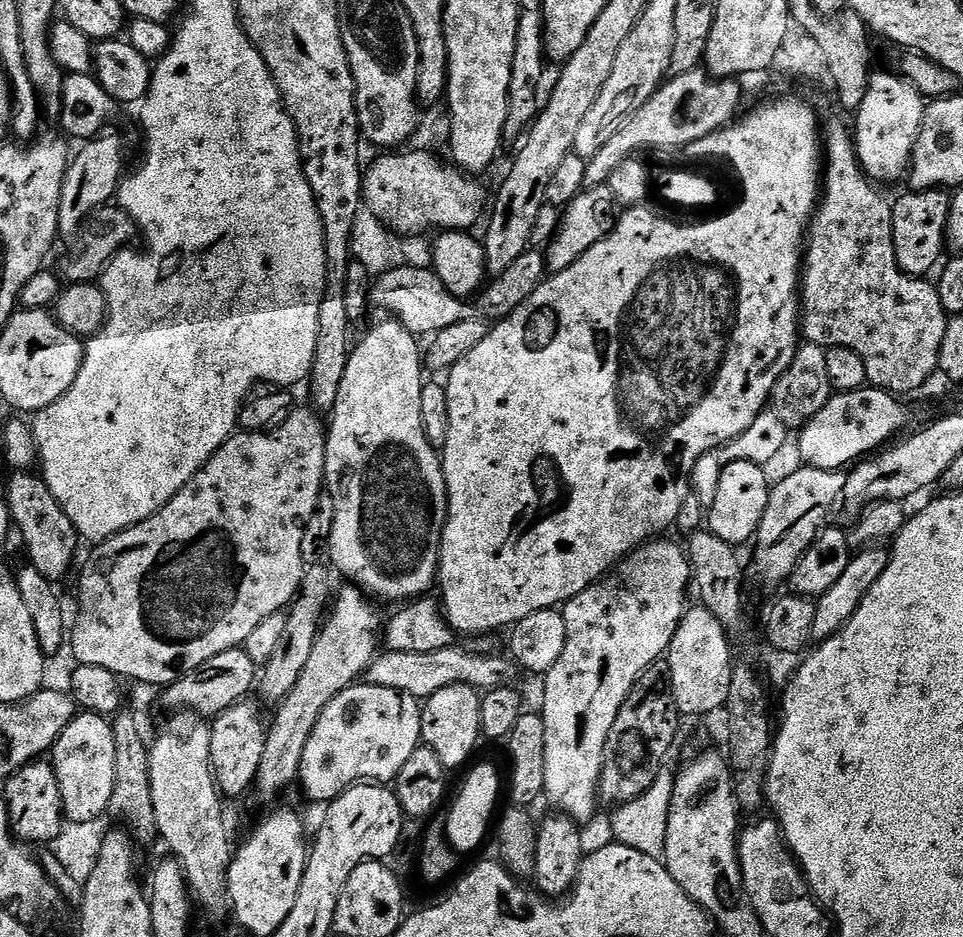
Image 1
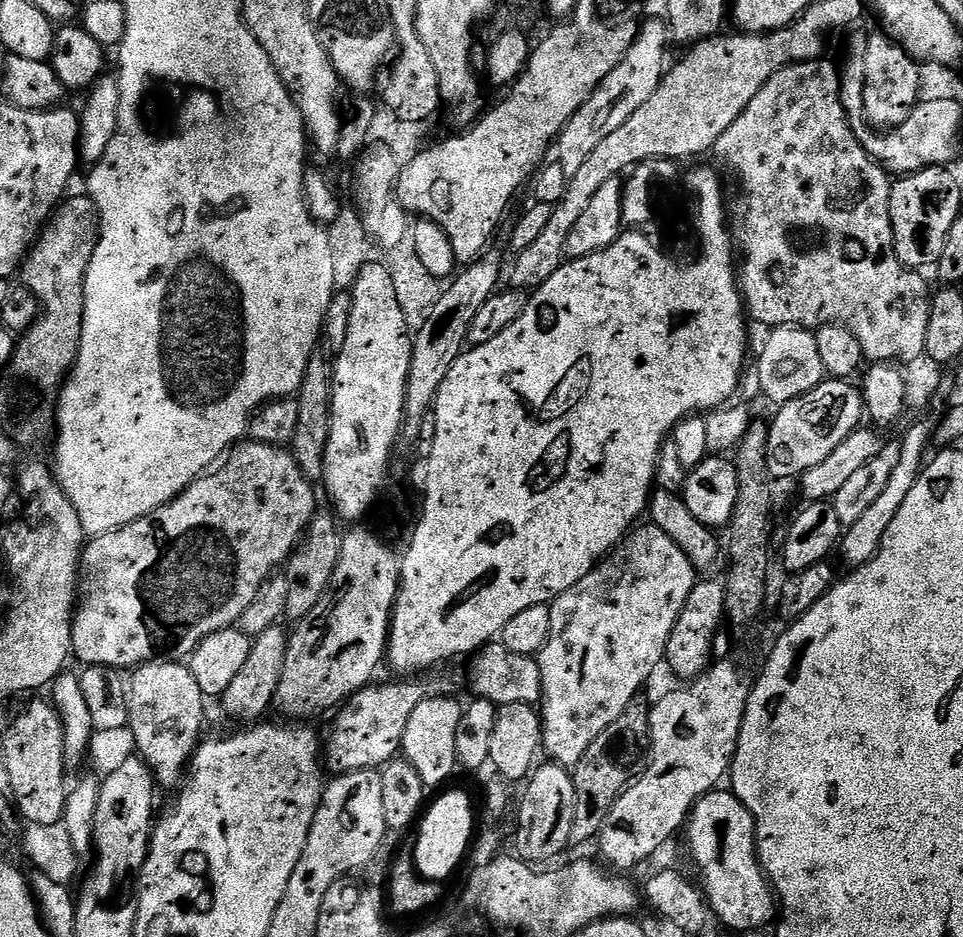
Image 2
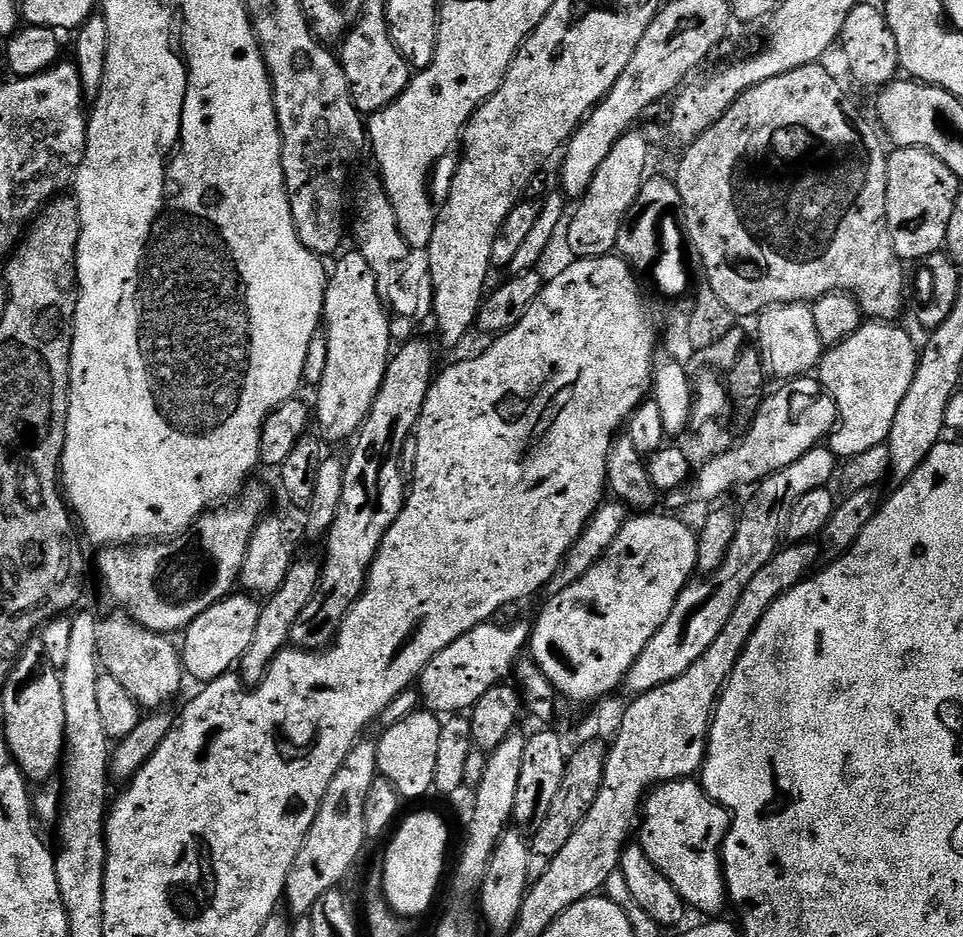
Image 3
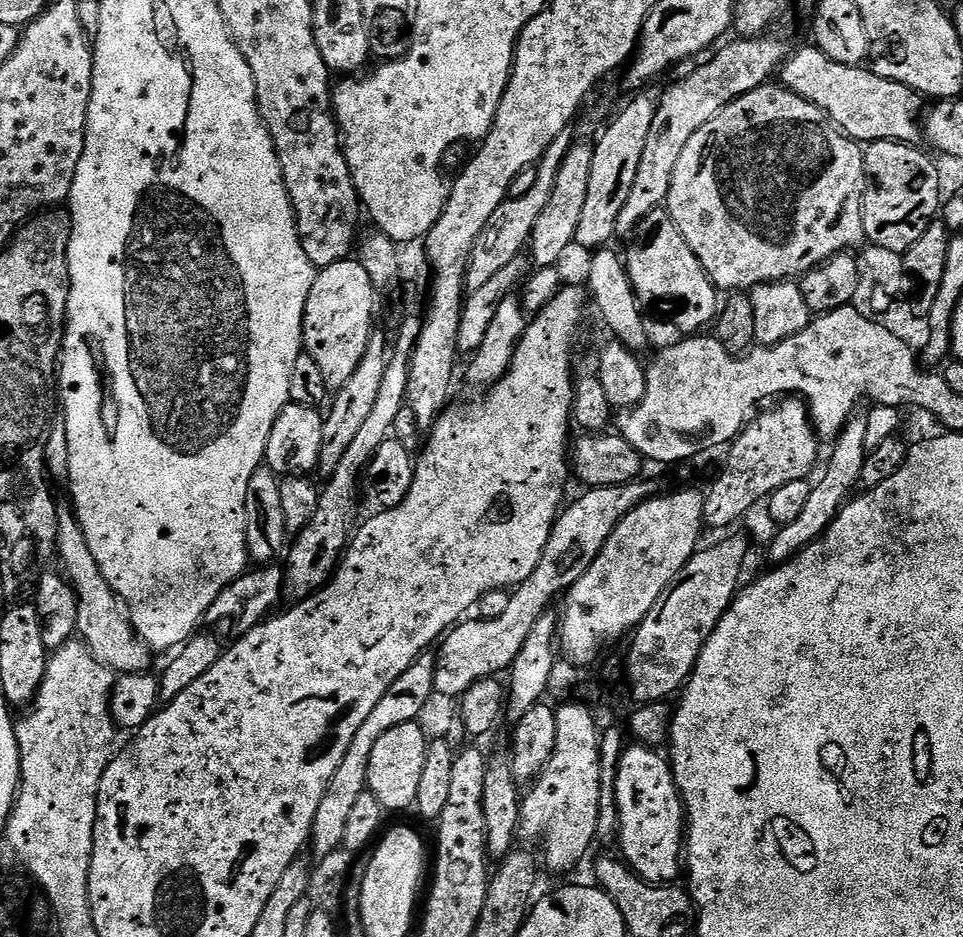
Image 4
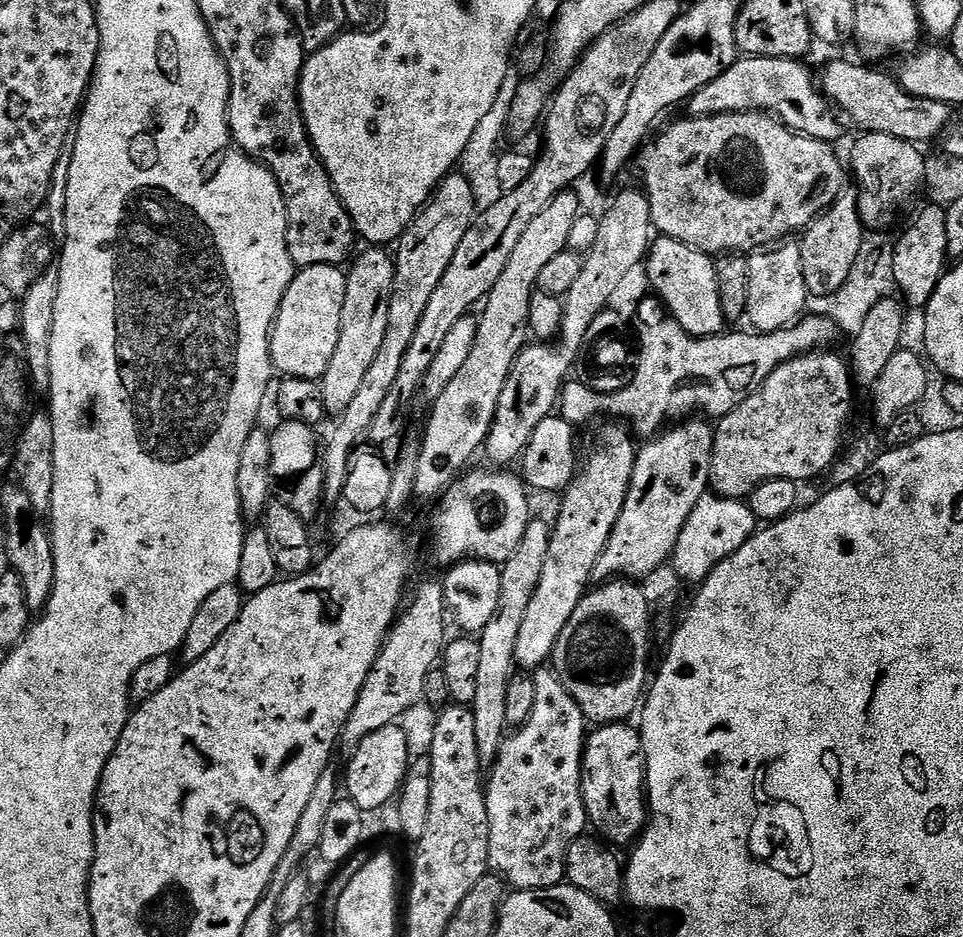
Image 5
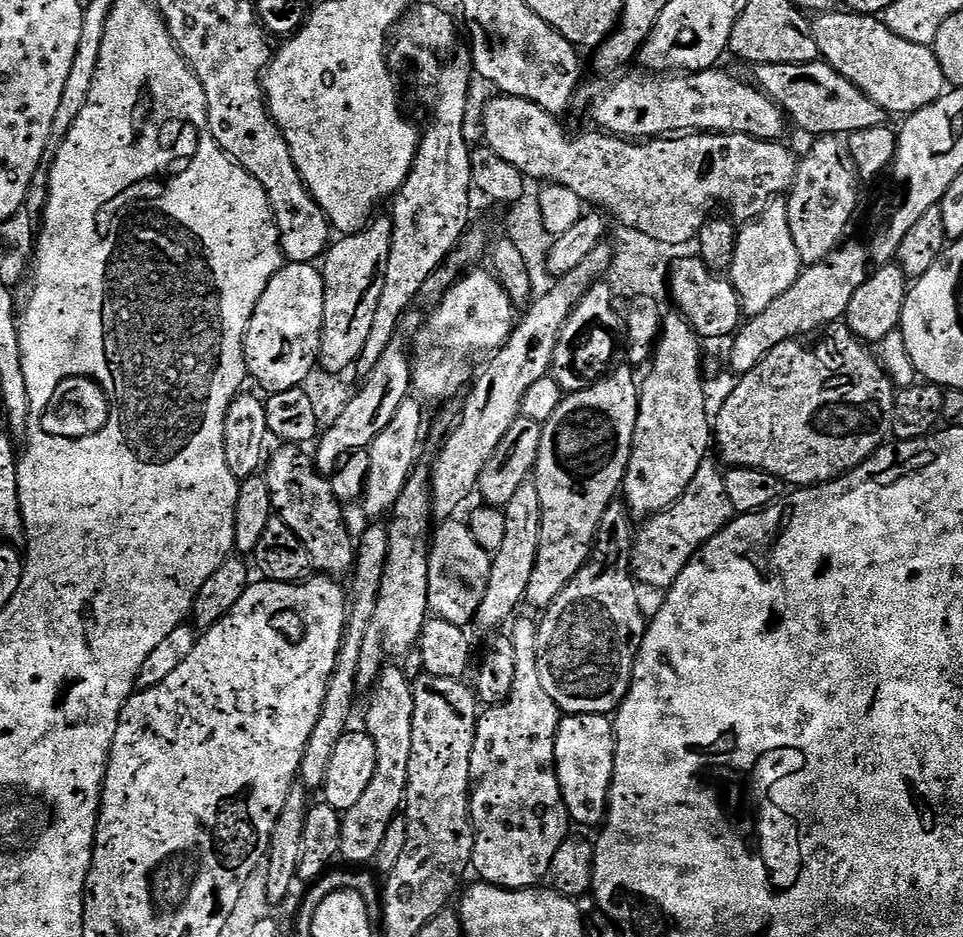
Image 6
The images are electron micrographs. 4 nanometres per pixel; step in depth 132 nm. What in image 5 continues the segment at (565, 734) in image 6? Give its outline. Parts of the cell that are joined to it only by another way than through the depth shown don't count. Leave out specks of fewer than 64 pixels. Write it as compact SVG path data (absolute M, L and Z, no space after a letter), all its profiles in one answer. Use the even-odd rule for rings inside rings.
M612 723L612 724L600 724L595 730L597 732L589 731L584 741L584 758L580 766L580 789L582 790L582 798L584 799L584 805L586 806L586 814L588 815L588 823L594 829L597 828L601 837L609 836L616 844L625 844L625 846L631 845L633 841L639 837L643 832L646 823L646 785L644 782L644 758L640 751L640 734L635 727L632 728L631 723Z

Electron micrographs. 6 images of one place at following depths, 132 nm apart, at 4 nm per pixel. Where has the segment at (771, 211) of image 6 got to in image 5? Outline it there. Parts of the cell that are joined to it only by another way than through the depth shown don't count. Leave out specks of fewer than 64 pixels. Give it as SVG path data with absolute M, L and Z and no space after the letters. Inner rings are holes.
M784 242L767 250L756 250L747 257L748 293L746 294L746 320L757 333L778 331L795 324L805 315L810 293L802 274L800 246Z

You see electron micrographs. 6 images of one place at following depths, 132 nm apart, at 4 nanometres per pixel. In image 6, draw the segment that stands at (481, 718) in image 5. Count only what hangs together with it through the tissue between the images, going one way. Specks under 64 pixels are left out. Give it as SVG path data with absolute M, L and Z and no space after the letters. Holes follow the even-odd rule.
M527 480L519 486L504 507L502 519L504 521L502 546L493 555L488 588L477 610L475 627L503 629L500 627L513 619L518 604L520 602L522 604L527 597L541 534L541 499L538 498L535 481Z

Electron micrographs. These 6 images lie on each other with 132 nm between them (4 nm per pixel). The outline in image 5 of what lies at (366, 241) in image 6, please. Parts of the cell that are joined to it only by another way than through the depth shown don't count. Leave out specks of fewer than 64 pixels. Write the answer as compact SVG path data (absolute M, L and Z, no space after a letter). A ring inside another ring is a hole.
M368 246L365 252L351 261L352 269L347 269L346 279L344 282L344 301L342 302L342 314L340 315L340 337L338 338L338 346L334 350L334 354L330 358L330 362L326 366L326 370L318 381L321 390L321 396L324 399L325 413L341 414L350 406L350 402L354 400L354 396L359 390L363 382L363 378L371 366L371 362L376 358L380 347L383 344L384 335L386 333L386 317L389 315L389 305L384 300L389 301L392 297L392 282L397 281L394 260L391 255L388 256L383 247Z

